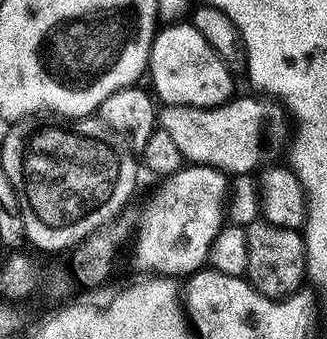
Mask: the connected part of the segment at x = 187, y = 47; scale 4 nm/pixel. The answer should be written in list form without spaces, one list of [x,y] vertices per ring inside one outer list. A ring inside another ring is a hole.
[[[169,23],[155,36],[156,33],[151,37],[146,52],[146,76],[152,79],[151,91],[161,105],[185,104],[195,108],[216,108],[233,99],[233,73],[228,71],[228,67],[218,58],[206,38],[198,34],[192,23]]]

